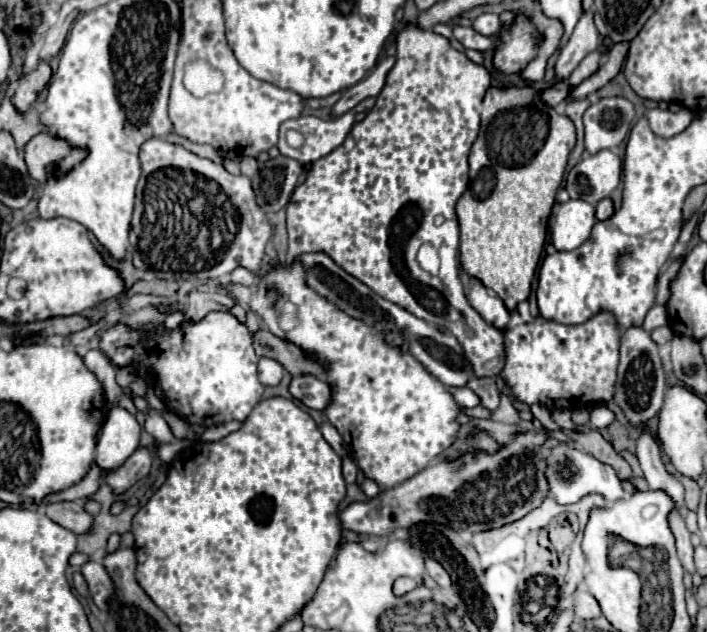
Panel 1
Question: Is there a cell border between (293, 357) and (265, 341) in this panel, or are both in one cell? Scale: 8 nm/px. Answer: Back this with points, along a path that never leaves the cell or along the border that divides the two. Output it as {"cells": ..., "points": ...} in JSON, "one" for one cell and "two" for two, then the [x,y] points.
{"cells":"one","points":[[280,348]]}

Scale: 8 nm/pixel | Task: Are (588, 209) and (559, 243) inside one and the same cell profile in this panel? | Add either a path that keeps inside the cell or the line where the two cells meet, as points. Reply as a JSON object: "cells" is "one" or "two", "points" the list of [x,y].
{"cells":"one","points":[[577,214]]}

